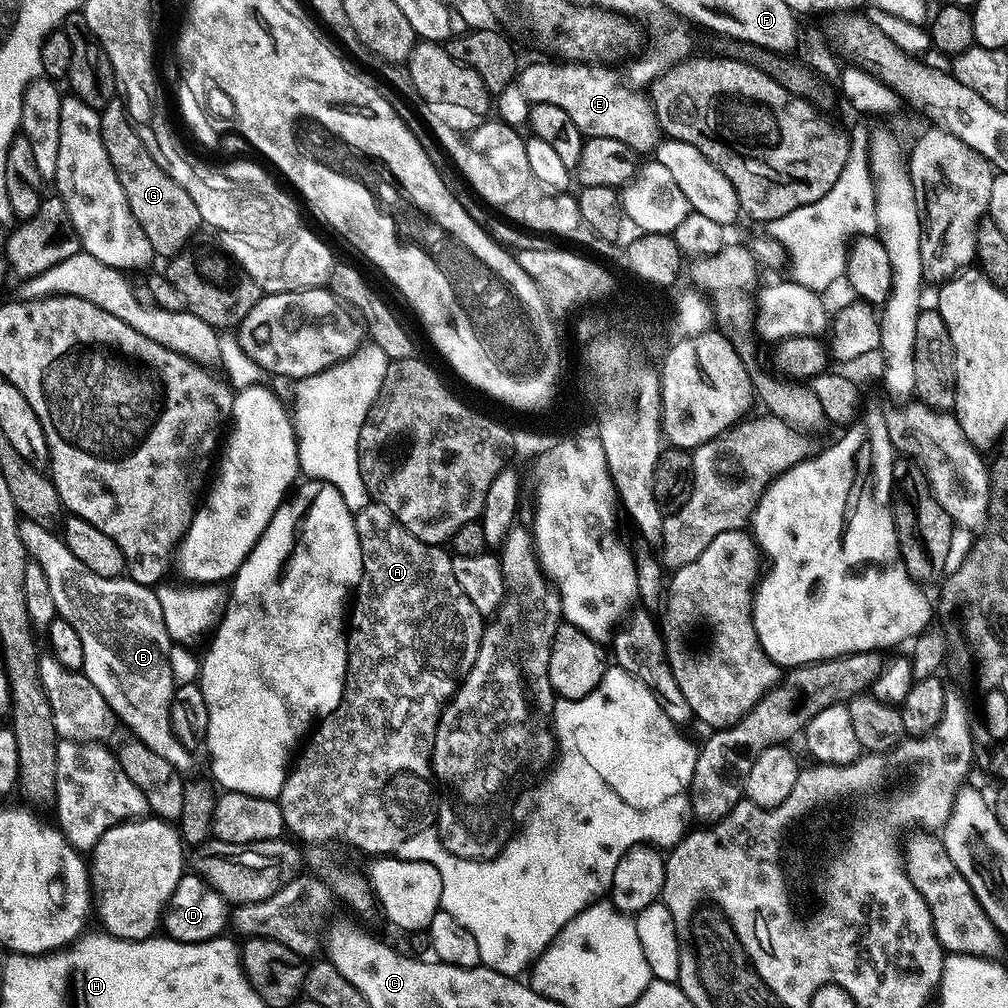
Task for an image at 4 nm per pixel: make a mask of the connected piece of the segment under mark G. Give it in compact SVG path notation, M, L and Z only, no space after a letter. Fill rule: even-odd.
M114 98L100 112L100 133L102 146L106 146L106 154L110 154L110 166L114 166L114 174L118 174L118 182L122 182L122 190L126 193L126 202L130 202L130 214L138 218L138 226L142 226L142 234L150 238L150 246L157 257L171 258L177 256L183 248L189 247L192 235L202 228L202 221L190 194L178 186L154 162L152 153L142 142L137 125L128 119L128 109L120 98Z

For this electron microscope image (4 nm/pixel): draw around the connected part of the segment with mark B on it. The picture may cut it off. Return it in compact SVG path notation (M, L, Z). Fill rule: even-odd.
M31 522L20 525L20 537L26 546L31 563L42 568L46 574L46 582L50 586L50 594L54 598L56 615L59 619L70 622L82 638L82 654L84 655L84 676L98 686L98 694L106 698L117 721L132 731L131 735L141 740L154 754L166 758L170 766L177 768L181 774L187 773L192 764L193 753L178 742L172 730L172 697L178 687L177 681L172 681L172 664L168 661L170 641L166 622L162 618L162 606L158 602L155 591L149 585L139 584L127 578L115 576L102 578L102 574L94 574L87 566L82 566L74 554L65 546L63 539L55 531L43 528Z

